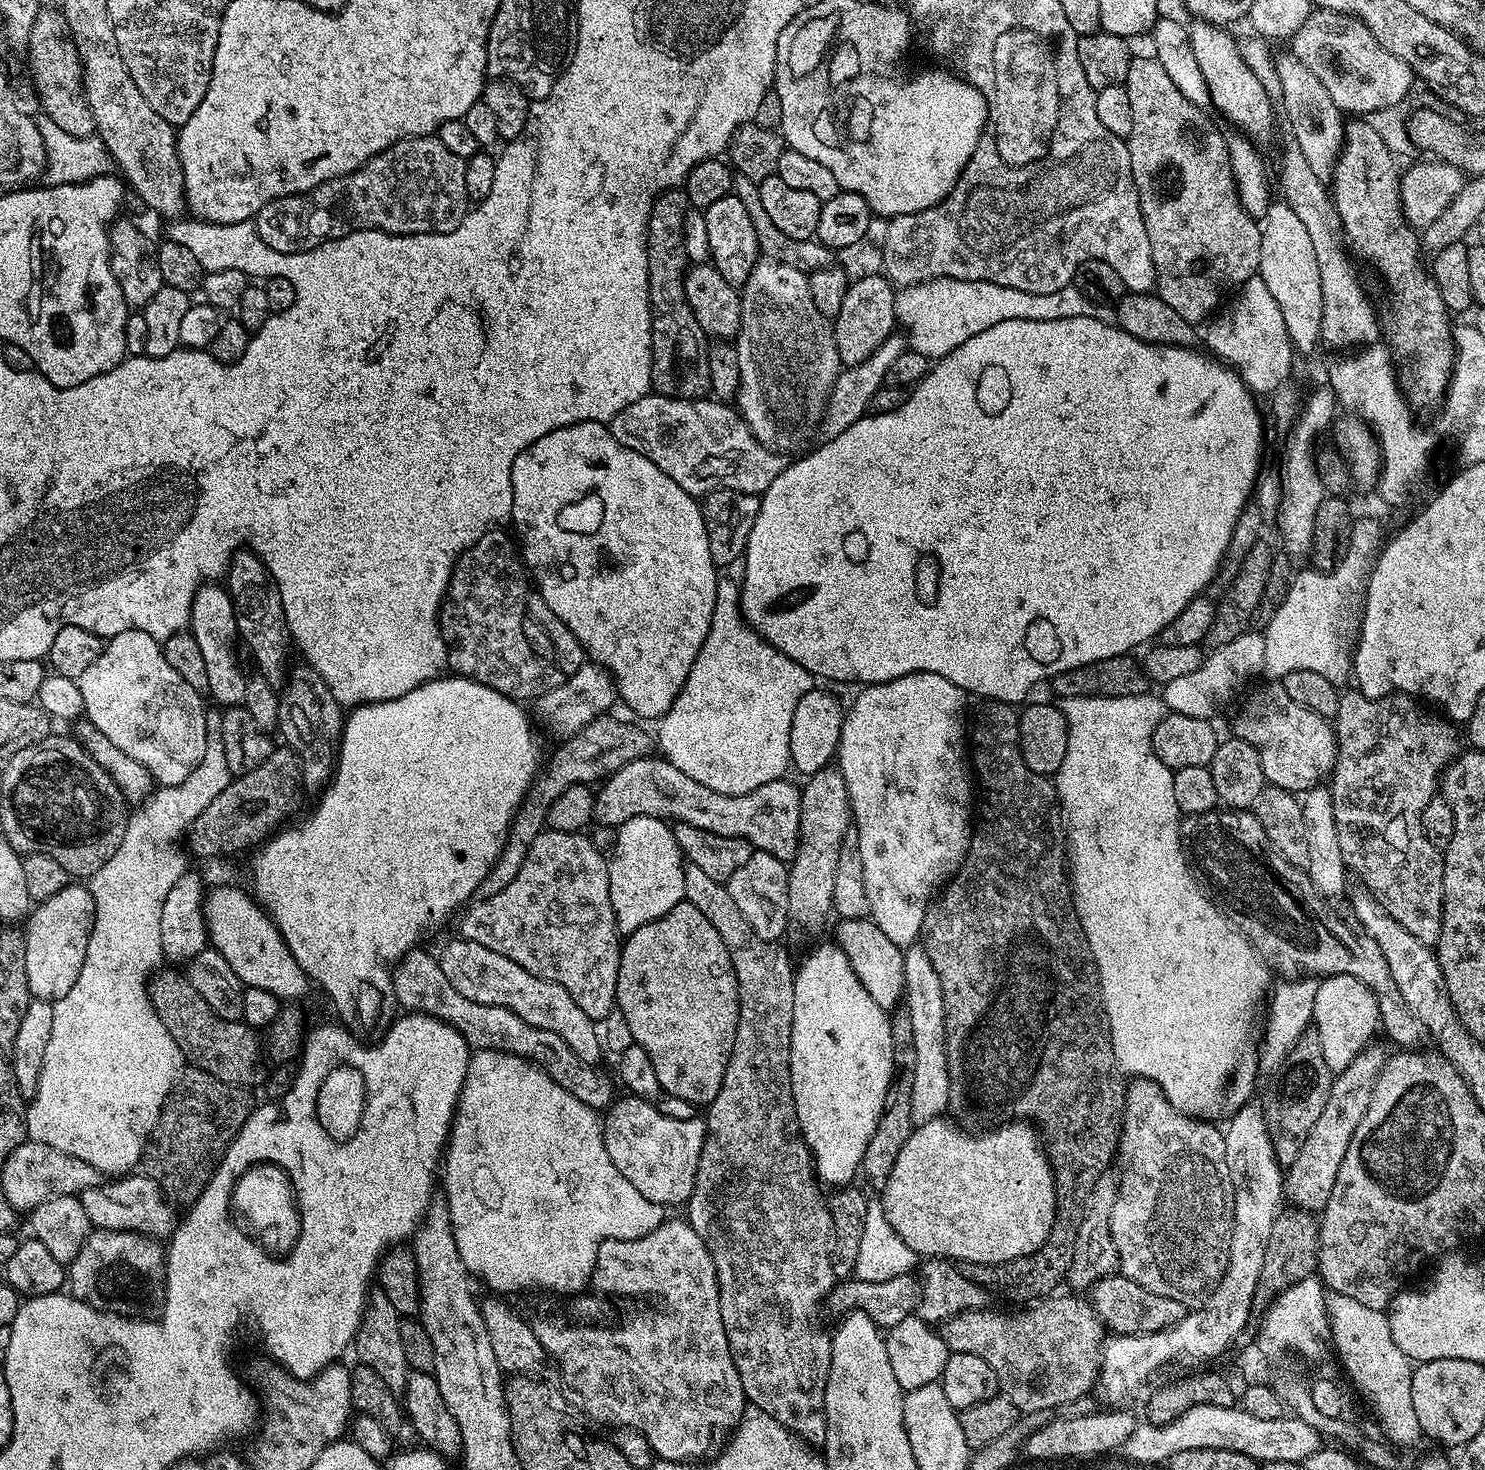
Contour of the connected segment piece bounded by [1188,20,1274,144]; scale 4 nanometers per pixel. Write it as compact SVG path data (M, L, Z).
M1196 20L1192 24L1188 28L1191 50L1206 80L1213 109L1224 114L1253 143L1268 141L1274 130L1274 108L1265 81L1257 78L1256 72L1249 66L1227 29L1204 20Z

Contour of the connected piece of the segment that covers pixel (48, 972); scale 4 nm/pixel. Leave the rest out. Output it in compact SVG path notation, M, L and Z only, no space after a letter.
M70 882L62 890L58 890L58 894L54 894L54 898L46 898L39 901L31 909L30 915L27 917L26 925L23 929L24 933L24 945L26 946L26 982L28 983L28 989L30 994L37 1000L51 1000L53 1002L62 999L66 994L70 994L70 990L74 986L74 982L78 982L78 974L82 974L82 962L86 962L86 946L90 946L90 934L94 930L94 918L96 917L96 903L92 897L91 887L85 886L84 888L80 882Z

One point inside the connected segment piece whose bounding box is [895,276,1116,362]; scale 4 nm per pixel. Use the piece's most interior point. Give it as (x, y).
(939, 315)

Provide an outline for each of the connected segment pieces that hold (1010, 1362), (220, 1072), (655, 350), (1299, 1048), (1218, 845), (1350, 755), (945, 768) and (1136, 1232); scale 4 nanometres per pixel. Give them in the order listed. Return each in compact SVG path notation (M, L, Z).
M1076 1294L1060 1295L1033 1303L1017 1316L1011 1316L1008 1312L992 1312L991 1307L975 1308L945 1320L939 1325L938 1331L949 1353L978 1354L982 1362L988 1363L996 1375L999 1391L1010 1398L1010 1402L1014 1402L1021 1413L1051 1413L1052 1408L1060 1408L1097 1387L1100 1349L1106 1339L1105 1324L1096 1317L1096 1312L1087 1299L1079 1300L1076 1297L1079 1295Z
M164 966L153 972L148 982L148 1000L154 1006L154 1014L162 1018L162 1026L170 1030L170 1038L178 1042L178 1050L191 1067L206 1070L206 1074L214 1074L214 1078L237 1086L249 1086L248 1084L254 1083L255 1080L260 1082L265 1079L266 1067L264 1068L265 1061L262 1059L262 1040L261 1037L260 1040L256 1037L259 1036L257 1029L245 1024L243 1019L227 1020L218 1015L208 1005L206 998L202 998L202 994L194 990L194 986L183 971L172 966Z
M683 187L662 192L648 219L648 305L652 308L652 387L659 395L699 400L710 392L709 341L686 302L684 215L690 210Z
M1315 1026L1308 1027L1294 1048L1286 1054L1282 1066L1271 1073L1268 1089L1264 1092L1262 1107L1268 1123L1268 1133L1274 1146L1276 1161L1287 1166L1298 1158L1298 1150L1302 1150L1302 1142L1310 1134L1310 1126L1318 1122L1322 1109L1326 1106L1326 1098L1330 1098L1330 1090L1334 1073L1326 1066L1322 1054L1322 1042L1318 1038Z
M1213 810L1184 816L1180 822L1180 843L1184 846L1193 873L1202 881L1203 887L1210 890L1224 915L1252 943L1256 953L1275 975L1277 972L1280 978L1358 978L1358 982L1365 984L1378 1002L1382 1032L1390 1039L1397 1040L1399 1047L1404 1050L1415 1049L1419 1045L1416 1043L1422 1038L1425 1039L1425 1028L1416 1021L1414 1014L1410 1014L1410 1010L1402 1002L1402 994L1398 994L1398 986L1394 986L1394 978L1390 978L1390 968L1386 966L1386 958L1382 958L1378 942L1363 930L1357 930L1351 923L1348 925L1346 921L1339 920L1334 913L1324 909L1325 901L1314 894L1312 879L1307 871L1286 862L1286 858L1274 851L1255 811Z
M1359 690L1351 691L1345 691L1341 695L1338 710L1334 717L1336 766L1330 773L1330 781L1332 780L1330 791L1334 802L1334 822L1338 830L1338 846L1342 846L1344 866L1351 875L1353 872L1364 883L1361 885L1384 907L1386 914L1390 914L1390 918L1394 918L1394 922L1406 926L1406 930L1410 930L1410 934L1414 934L1414 938L1418 938L1418 942L1434 946L1440 937L1442 914L1444 913L1444 857L1441 849L1435 848L1430 842L1430 838L1422 830L1422 810L1426 810L1426 802L1430 802L1430 798L1437 795L1440 777L1443 776L1445 768L1456 759L1461 751L1460 740L1462 744L1462 736L1461 733L1460 736L1456 733L1457 725L1453 721L1437 714L1431 707L1417 702L1407 694L1389 694L1383 696L1380 700L1367 700Z
M933 672L906 674L890 682L869 684L857 692L860 693L857 694L852 708L850 704L844 713L844 725L838 749L838 767L846 782L846 794L850 798L858 850L862 850L862 878L866 882L866 898L870 898L868 907L870 918L876 923L878 930L882 930L882 934L890 938L890 942L905 949L921 939L928 905L932 903L934 894L939 893L947 885L964 863L964 855L968 852L970 837L974 831L974 780L970 775L970 760L966 755L966 716L964 720L963 712L966 694L958 686L954 686L950 678L942 678L942 674Z
M1136 1078L1127 1085L1126 1095L1124 1097L1124 1111L1122 1113L1122 1123L1120 1125L1120 1138L1118 1141L1118 1164L1120 1160L1120 1168L1118 1167L1118 1179L1120 1185L1118 1186L1118 1194L1116 1195L1116 1201L1114 1202L1114 1214L1110 1214L1110 1234L1114 1238L1114 1246L1118 1250L1118 1258L1120 1259L1120 1266L1118 1269L1119 1275L1130 1278L1134 1282L1138 1282L1138 1286L1146 1286L1146 1290L1150 1290L1154 1294L1162 1294L1162 1298L1174 1298L1174 1302L1178 1302L1186 1310L1195 1310L1204 1301L1211 1296L1213 1290L1219 1286L1222 1282L1222 1278L1226 1274L1226 1266L1228 1265L1228 1259L1230 1258L1230 1234L1232 1233L1232 1223L1234 1222L1234 1186L1230 1182L1230 1169L1226 1167L1226 1142L1224 1141L1224 1133L1218 1127L1215 1128L1215 1123L1205 1122L1200 1118L1193 1118L1191 1115L1178 1111L1175 1106L1172 1105L1171 1099L1166 1095L1164 1096L1165 1089L1161 1085L1147 1079Z

